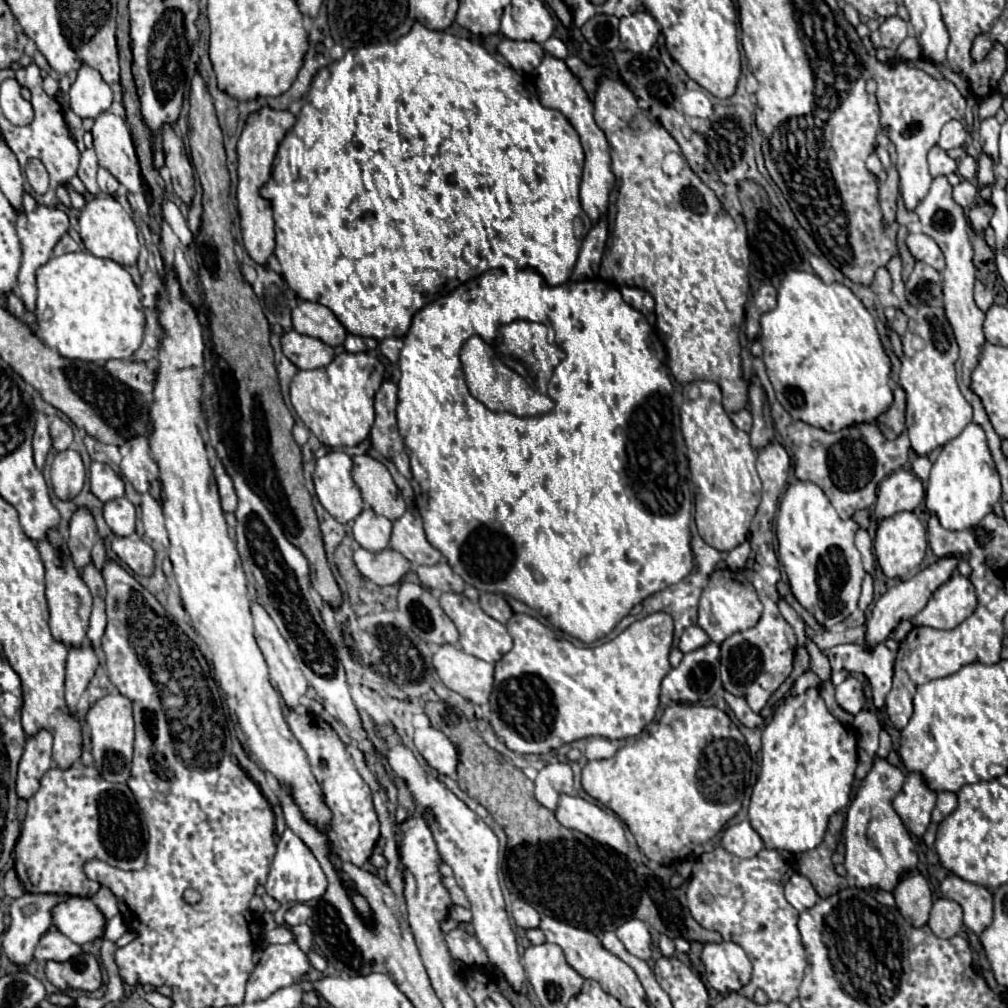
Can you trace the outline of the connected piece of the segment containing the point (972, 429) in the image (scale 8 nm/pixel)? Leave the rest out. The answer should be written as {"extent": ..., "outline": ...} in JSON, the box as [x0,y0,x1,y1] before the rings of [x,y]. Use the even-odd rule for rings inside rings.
{"extent":[926,424,1000,530],"outline":[[[968,424],[960,436],[944,444],[934,462],[926,486],[926,508],[938,516],[946,530],[974,528],[1000,500],[1000,478],[990,458],[984,430],[978,424]]]}

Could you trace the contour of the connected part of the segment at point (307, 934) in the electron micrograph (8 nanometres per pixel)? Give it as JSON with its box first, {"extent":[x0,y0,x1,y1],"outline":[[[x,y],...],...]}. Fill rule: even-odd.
{"extent":[290,924,312,954],"outline":[[[298,924],[294,928],[290,928],[290,932],[296,938],[296,944],[308,954],[312,950],[312,930],[306,924]]]}

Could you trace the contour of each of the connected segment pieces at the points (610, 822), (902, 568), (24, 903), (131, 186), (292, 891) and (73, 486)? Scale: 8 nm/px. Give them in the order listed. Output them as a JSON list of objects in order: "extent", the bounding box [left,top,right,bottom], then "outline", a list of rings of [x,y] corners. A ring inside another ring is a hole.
[{"extent":[556,794,628,854],"outline":[[[562,794],[556,818],[564,828],[578,830],[592,840],[614,848],[620,854],[628,854],[628,842],[622,822],[614,814],[608,814],[592,802],[586,802],[578,796]]]},{"extent":[874,512,928,578],"outline":[[[900,512],[878,524],[878,532],[874,538],[874,554],[876,554],[876,562],[882,568],[882,572],[886,574],[886,578],[910,576],[912,570],[916,570],[922,564],[922,560],[926,556],[926,548],[928,548],[926,528],[912,512]]]},{"extent":[2,894,70,964],"outline":[[[24,894],[22,898],[16,898],[12,902],[12,906],[10,906],[12,922],[2,936],[2,946],[4,946],[6,956],[14,964],[28,964],[32,960],[32,954],[34,954],[38,940],[52,926],[52,908],[66,902],[68,898],[70,896],[66,896],[66,894]]]},{"extent":[90,112,142,194],"outline":[[[102,112],[96,118],[94,128],[90,132],[94,136],[94,150],[96,150],[96,156],[98,156],[98,164],[104,166],[130,192],[142,194],[142,174],[138,174],[138,158],[134,154],[134,144],[132,144],[130,130],[128,130],[126,122],[112,112]]]},{"extent":[264,828,326,904],"outline":[[[290,828],[284,830],[284,834],[278,842],[278,850],[276,850],[276,856],[274,856],[274,862],[272,862],[272,868],[270,868],[264,888],[280,904],[306,902],[312,898],[320,898],[326,892],[326,876],[322,874],[318,860],[314,858],[314,854],[310,854],[306,844]]]},{"extent":[52,448,86,500],"outline":[[[72,448],[62,450],[52,462],[52,486],[54,494],[62,500],[72,500],[84,486],[86,468],[80,454]]]}]

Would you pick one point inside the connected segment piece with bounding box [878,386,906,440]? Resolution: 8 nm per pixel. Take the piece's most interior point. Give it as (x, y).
(894, 422)

